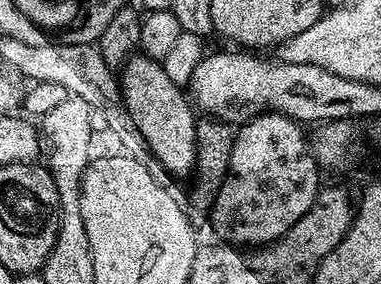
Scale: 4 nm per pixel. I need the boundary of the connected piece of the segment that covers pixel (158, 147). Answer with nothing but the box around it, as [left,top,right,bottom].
[119,56,197,178]

